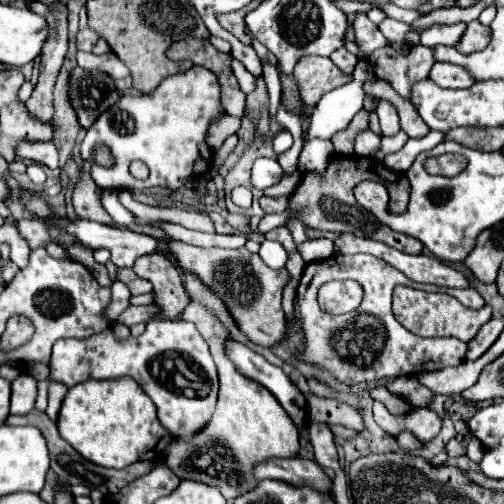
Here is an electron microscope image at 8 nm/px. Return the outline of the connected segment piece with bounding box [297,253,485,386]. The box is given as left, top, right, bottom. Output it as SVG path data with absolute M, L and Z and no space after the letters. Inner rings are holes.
M370 254L353 256L333 256L329 260L311 262L305 266L301 282L297 286L297 304L301 332L305 336L303 362L315 364L327 370L345 386L355 386L361 382L381 380L381 378L399 378L399 376L417 376L427 370L441 370L447 366L457 366L465 360L467 344L456 338L421 338L407 332L391 312L391 292L397 284L414 287L427 292L447 292L455 296L467 308L485 306L483 298L473 288L445 288L433 284L417 284L409 280L403 272L393 268L381 258ZM329 280L357 280L361 282L365 296L357 310L349 314L327 314L319 308L317 293Z

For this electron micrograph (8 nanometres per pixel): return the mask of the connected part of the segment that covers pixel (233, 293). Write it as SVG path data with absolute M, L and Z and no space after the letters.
M157 240L157 250L171 252L185 272L197 276L213 294L217 294L233 316L237 328L251 342L269 348L283 338L285 312L281 308L281 292L289 284L289 272L285 268L269 268L259 254L253 254L247 248L197 248L181 240Z

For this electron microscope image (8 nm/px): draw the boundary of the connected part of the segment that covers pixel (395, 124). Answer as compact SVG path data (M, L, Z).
M379 100L379 106L377 106L375 112L379 116L379 124L381 124L383 136L395 136L401 130L397 108L389 100Z

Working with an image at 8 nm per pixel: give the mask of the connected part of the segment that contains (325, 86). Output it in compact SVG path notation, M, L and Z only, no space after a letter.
M307 56L301 58L295 66L293 72L297 84L299 84L299 92L301 92L301 100L313 108L315 102L331 92L337 86L349 84L353 80L353 74L345 74L341 72L329 58L321 58L321 56Z

